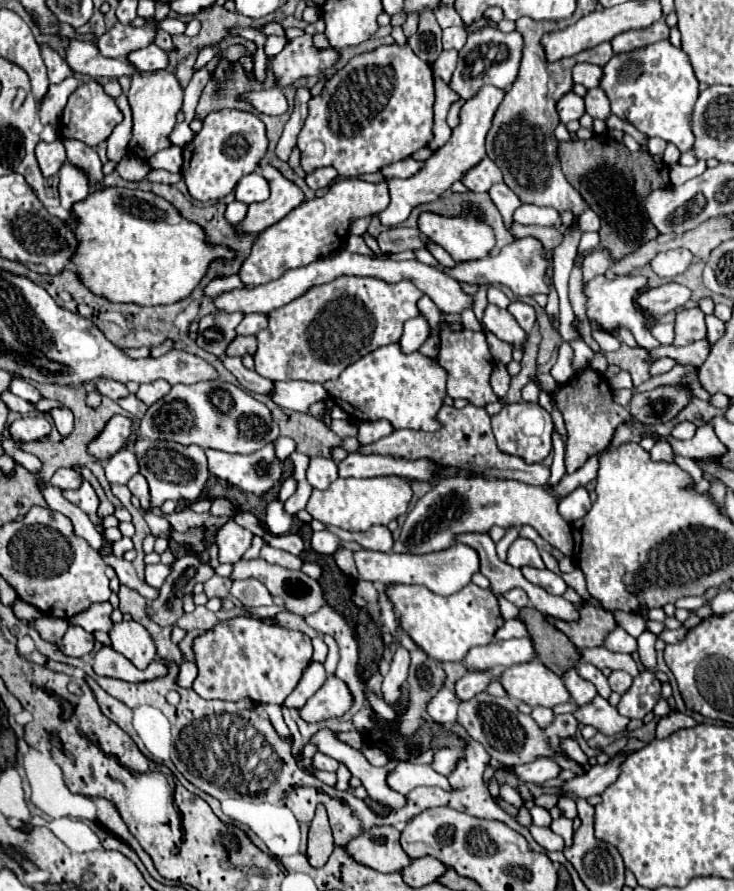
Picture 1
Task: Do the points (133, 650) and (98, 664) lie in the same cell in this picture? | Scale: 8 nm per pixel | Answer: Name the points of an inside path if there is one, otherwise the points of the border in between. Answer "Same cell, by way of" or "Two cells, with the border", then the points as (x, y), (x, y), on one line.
Two cells, with the border (112, 647), (117, 653), (129, 659), (137, 669), (146, 669), (154, 660), (157, 660)

